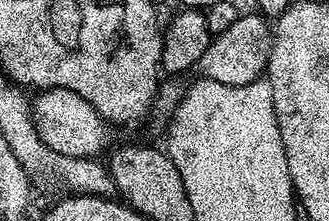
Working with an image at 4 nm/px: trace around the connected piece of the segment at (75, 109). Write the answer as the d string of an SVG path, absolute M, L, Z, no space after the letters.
M65 88L45 89L37 97L32 103L37 131L42 141L54 151L70 158L97 158L105 148L106 151L111 146L109 122L86 99L74 95L74 91L67 91Z

